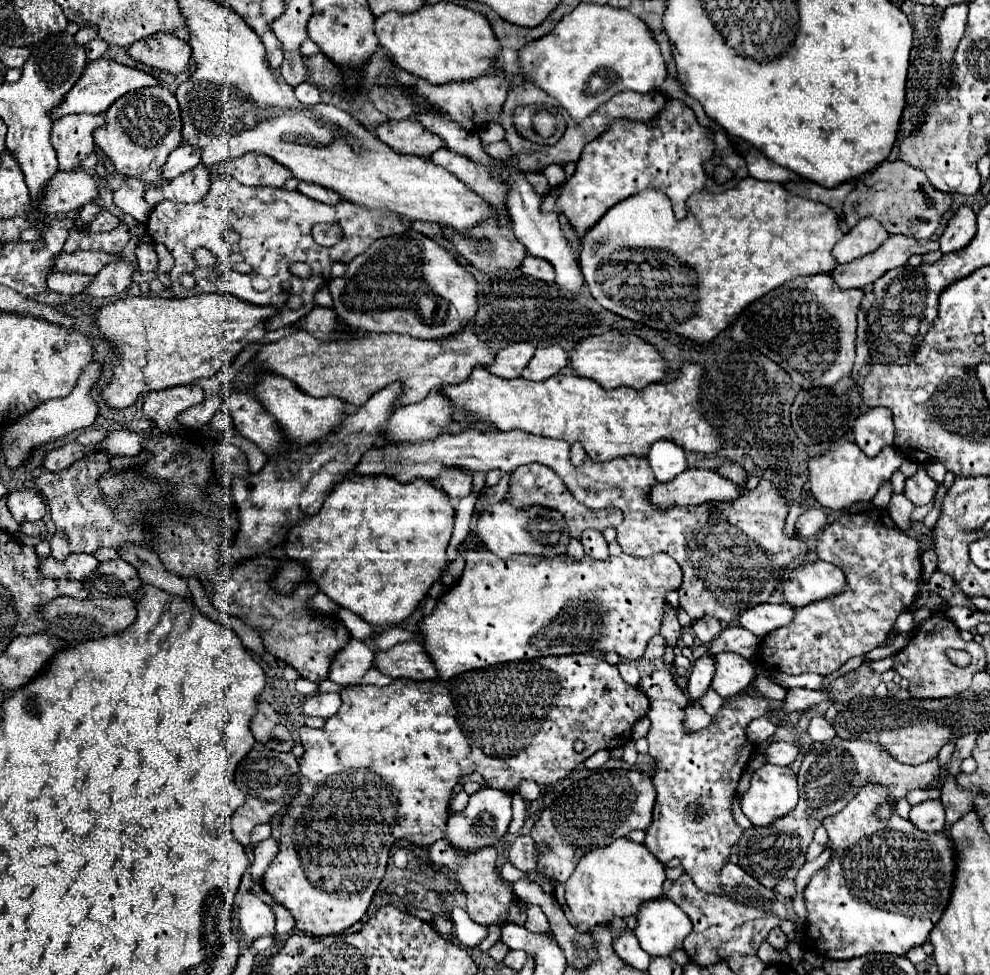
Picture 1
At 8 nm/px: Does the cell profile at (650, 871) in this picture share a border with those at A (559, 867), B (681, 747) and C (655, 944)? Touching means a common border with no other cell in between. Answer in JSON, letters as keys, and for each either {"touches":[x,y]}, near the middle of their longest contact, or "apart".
{"A":{"touches":[590,851]},"B":{"touches":[653,855]},"C":{"touches":[646,901]}}

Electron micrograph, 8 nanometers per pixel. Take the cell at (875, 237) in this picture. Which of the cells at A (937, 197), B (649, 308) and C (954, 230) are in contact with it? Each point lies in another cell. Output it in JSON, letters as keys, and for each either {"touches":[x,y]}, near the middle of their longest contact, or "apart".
{"A":{"touches":[875,219]},"B":{"touches":[836,245]},"C":"apart"}

